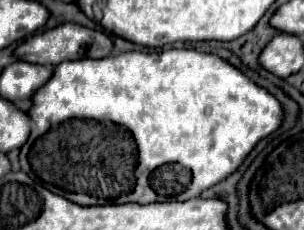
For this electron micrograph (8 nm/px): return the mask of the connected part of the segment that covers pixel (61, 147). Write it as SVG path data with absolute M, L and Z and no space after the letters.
M168 49L160 53L118 53L108 55L102 59L82 59L82 61L64 61L52 69L52 77L32 93L32 107L28 109L28 117L32 121L32 131L26 143L20 147L20 169L32 177L36 177L48 191L60 195L76 205L92 207L92 205L122 205L122 203L164 203L164 201L188 201L198 197L204 189L210 189L218 181L226 179L234 173L244 157L254 149L254 145L266 137L268 133L276 131L282 123L282 107L280 103L266 91L254 85L246 75L242 75L236 67L226 63L224 59L198 53L190 49Z

